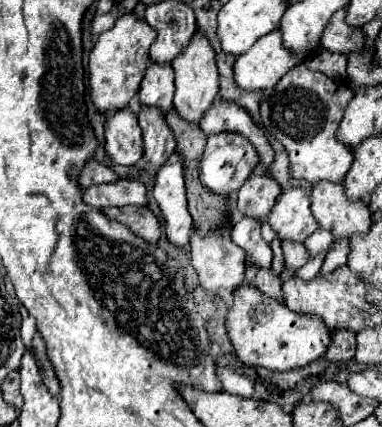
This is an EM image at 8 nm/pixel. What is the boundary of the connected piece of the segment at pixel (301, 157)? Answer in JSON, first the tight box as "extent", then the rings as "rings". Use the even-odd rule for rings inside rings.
{"extent":[262,64,352,184],"rings":[[[298,64],[294,70],[286,72],[274,86],[272,94],[262,100],[262,124],[276,140],[284,144],[290,158],[292,178],[306,180],[310,184],[342,184],[352,166],[352,152],[336,140],[336,130],[350,98],[352,92],[344,82],[334,82],[322,72],[312,72],[304,64]]]}

